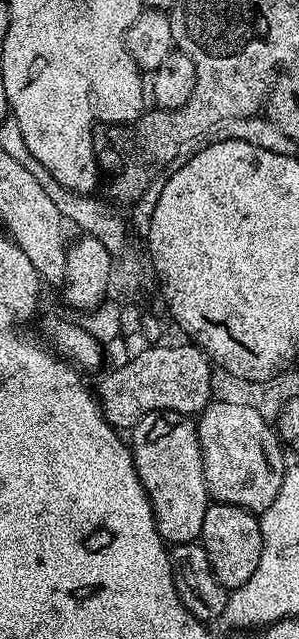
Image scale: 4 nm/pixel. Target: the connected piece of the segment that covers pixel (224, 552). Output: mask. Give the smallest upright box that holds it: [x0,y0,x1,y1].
[199,502,263,589]

